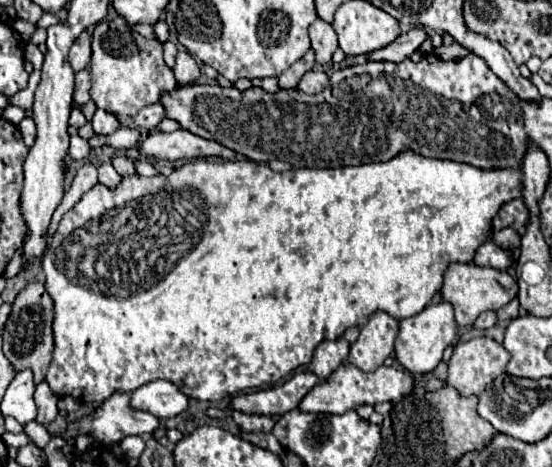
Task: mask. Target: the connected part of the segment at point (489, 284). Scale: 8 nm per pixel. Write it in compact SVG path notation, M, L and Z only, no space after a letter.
M451 263L445 271L445 281L441 287L441 295L455 307L455 321L459 327L471 327L473 321L483 311L497 311L505 307L517 295L517 283L511 279L505 287L505 273L493 267L481 267L475 263Z

